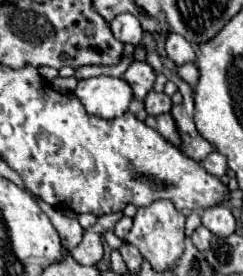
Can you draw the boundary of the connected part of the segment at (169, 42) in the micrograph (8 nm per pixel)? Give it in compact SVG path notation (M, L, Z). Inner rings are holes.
M174 33L166 37L166 55L176 67L182 67L186 63L194 63L196 61L194 45L188 43L184 37L174 35Z

